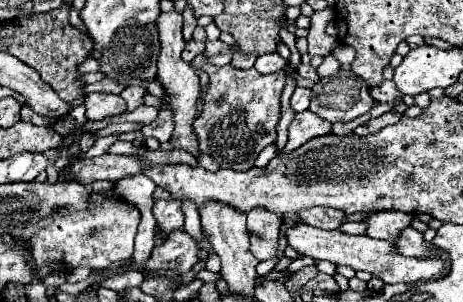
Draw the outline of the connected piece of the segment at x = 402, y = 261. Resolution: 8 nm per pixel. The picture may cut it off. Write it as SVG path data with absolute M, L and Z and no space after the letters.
M298 221L294 227L288 227L284 231L288 245L296 249L300 255L308 255L312 259L326 259L334 265L348 265L354 271L368 271L374 277L380 277L384 283L406 283L412 285L416 281L428 281L434 277L442 277L444 273L444 261L438 259L416 259L416 257L404 257L396 249L390 247L390 241L374 239L368 235L348 235L342 231L322 231L316 227L310 227L302 221Z

